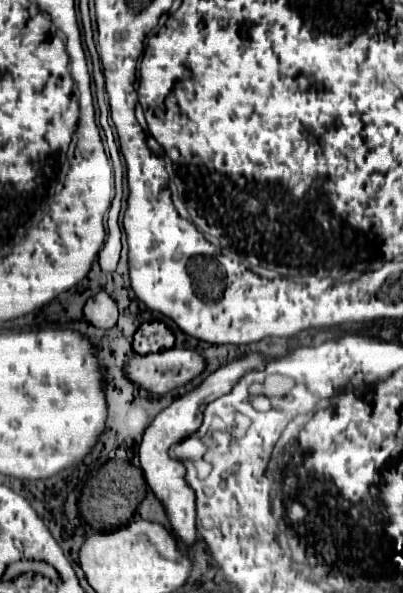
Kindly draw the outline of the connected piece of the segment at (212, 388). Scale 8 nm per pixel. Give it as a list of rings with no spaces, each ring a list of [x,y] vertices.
[[[251,352],[239,360],[233,360],[225,366],[221,366],[219,370],[209,374],[195,390],[173,400],[173,404],[169,408],[165,408],[161,414],[157,414],[157,418],[149,424],[149,428],[143,434],[143,442],[139,446],[139,458],[141,458],[141,468],[145,472],[145,480],[151,486],[151,490],[155,492],[155,496],[165,504],[173,532],[185,546],[191,546],[197,536],[197,530],[195,530],[195,490],[185,480],[185,474],[187,474],[185,464],[181,460],[171,458],[169,448],[173,444],[183,442],[185,438],[189,438],[191,434],[195,434],[199,430],[205,406],[209,402],[229,394],[233,390],[233,386],[239,382],[239,378],[243,378],[247,372],[265,370],[267,362],[269,362],[269,358],[265,354]]]

